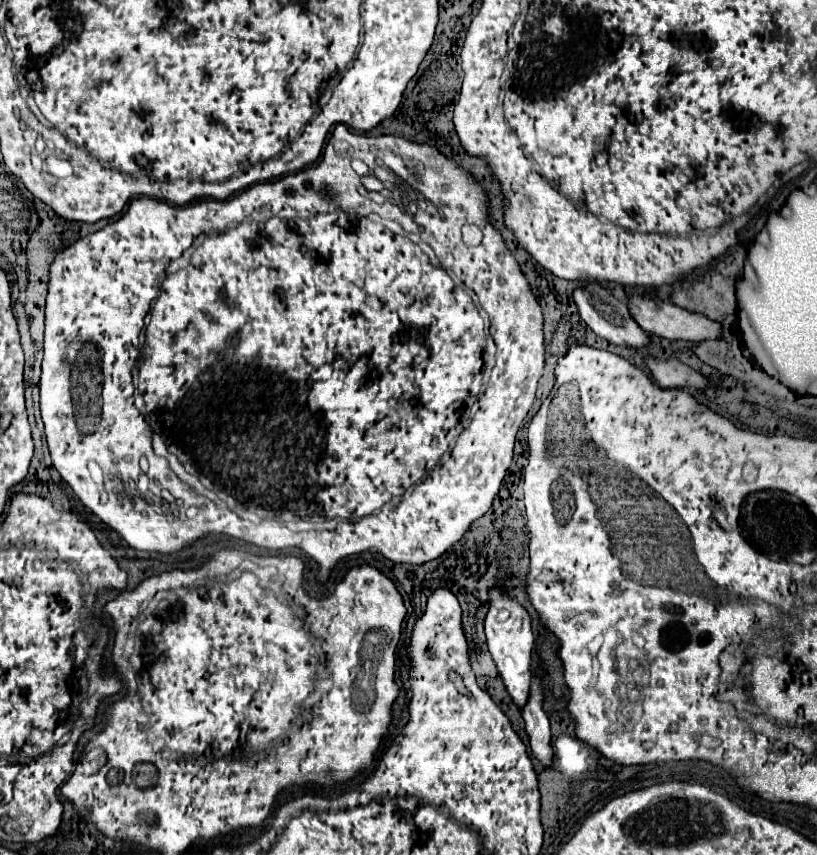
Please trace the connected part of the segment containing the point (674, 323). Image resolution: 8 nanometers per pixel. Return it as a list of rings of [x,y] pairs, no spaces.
[[[631,296],[629,298],[629,312],[647,334],[655,334],[655,336],[661,336],[661,338],[685,340],[685,342],[703,342],[703,340],[717,340],[717,338],[723,336],[723,326],[721,324],[717,324],[717,322],[713,322],[713,320],[701,316],[701,314],[693,314],[689,310],[683,310],[683,308],[671,304],[671,302]]]

